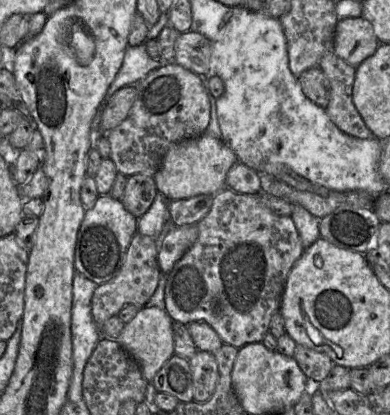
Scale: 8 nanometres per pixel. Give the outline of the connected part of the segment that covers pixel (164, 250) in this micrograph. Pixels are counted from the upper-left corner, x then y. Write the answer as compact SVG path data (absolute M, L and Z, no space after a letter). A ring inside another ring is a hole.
M196 224L174 226L164 231L159 240L158 265L165 275L171 272L174 265L182 258L198 238Z

